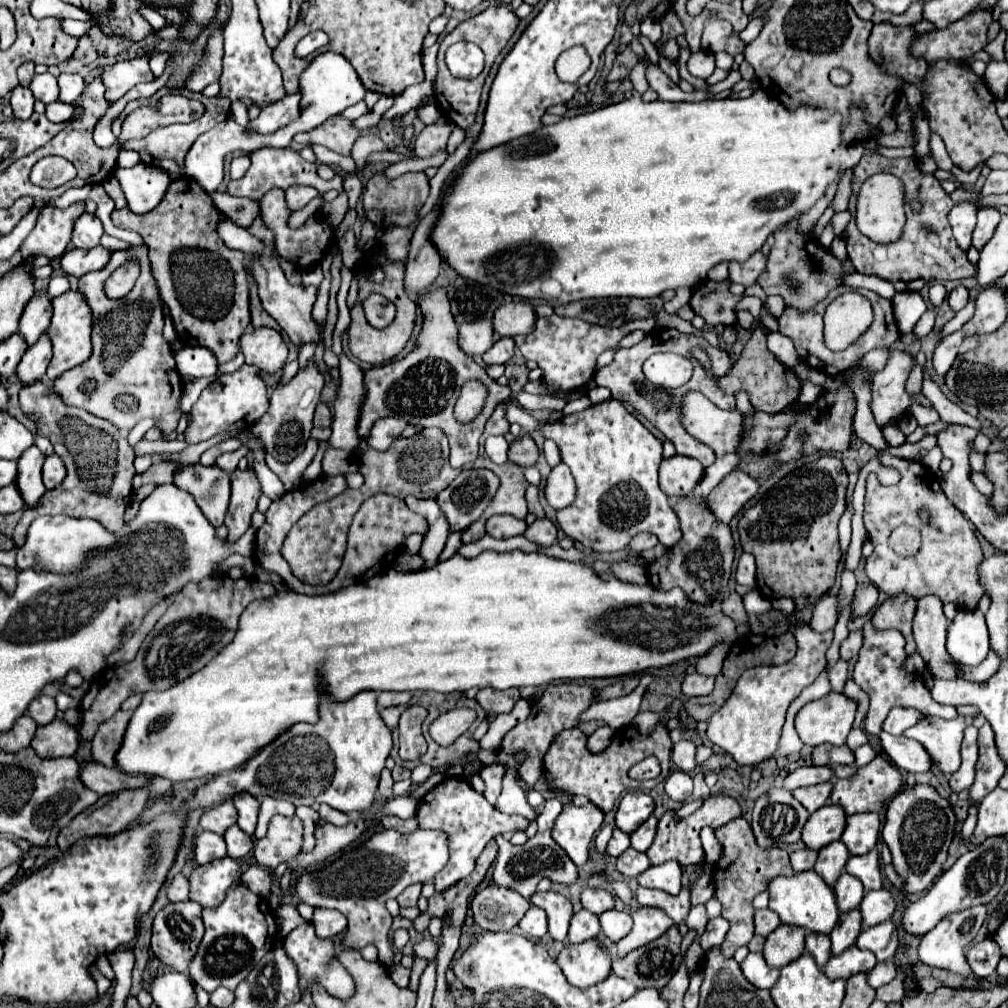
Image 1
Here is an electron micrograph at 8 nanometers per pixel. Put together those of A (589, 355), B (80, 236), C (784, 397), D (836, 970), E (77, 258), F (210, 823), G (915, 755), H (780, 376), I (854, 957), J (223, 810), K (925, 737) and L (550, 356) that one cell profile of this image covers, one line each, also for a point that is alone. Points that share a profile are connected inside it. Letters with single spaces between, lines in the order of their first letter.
A L
B
C H
D I
E
F J
G
K

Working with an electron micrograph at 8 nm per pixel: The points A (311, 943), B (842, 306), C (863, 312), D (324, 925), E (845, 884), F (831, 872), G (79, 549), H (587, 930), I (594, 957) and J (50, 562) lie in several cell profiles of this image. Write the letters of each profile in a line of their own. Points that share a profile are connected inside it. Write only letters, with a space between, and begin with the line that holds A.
A
B C
D
E
F
G J
H
I

